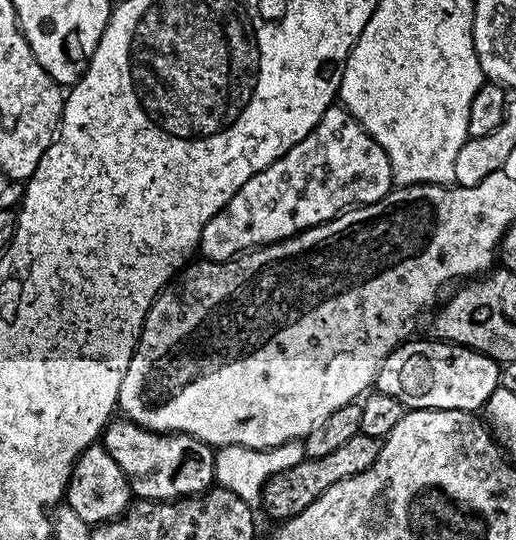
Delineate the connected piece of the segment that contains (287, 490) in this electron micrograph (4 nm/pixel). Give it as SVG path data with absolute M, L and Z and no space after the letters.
M358 434L345 443L340 445L340 449L335 449L333 453L327 453L325 457L316 457L315 459L304 458L300 465L292 465L292 469L280 472L279 475L273 475L264 485L260 507L263 507L272 518L277 521L291 519L292 516L300 514L320 493L332 489L336 481L344 481L348 477L356 477L356 473L364 473L380 457L382 440L376 437L368 437L364 434Z

